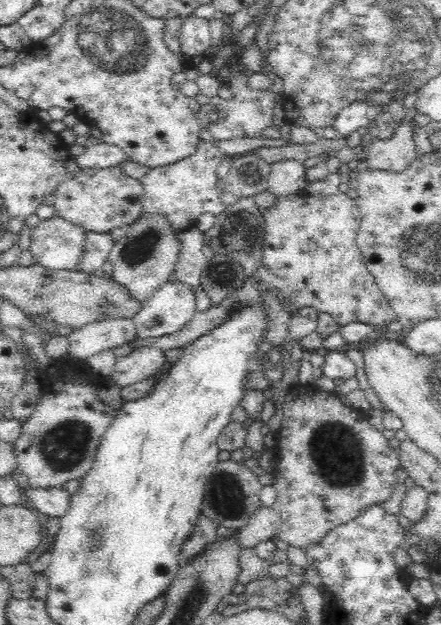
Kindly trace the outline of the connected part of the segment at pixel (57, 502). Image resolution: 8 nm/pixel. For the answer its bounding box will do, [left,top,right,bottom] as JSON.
[24,487,71,518]

